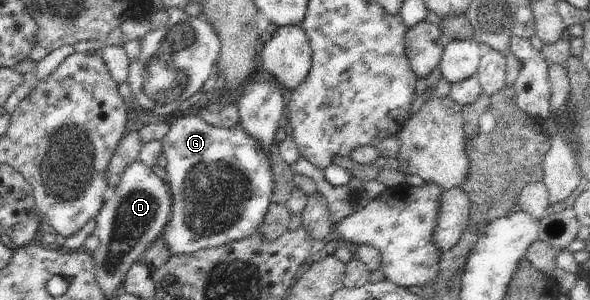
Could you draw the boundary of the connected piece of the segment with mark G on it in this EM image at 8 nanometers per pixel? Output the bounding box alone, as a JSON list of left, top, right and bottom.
[160,116,275,256]

